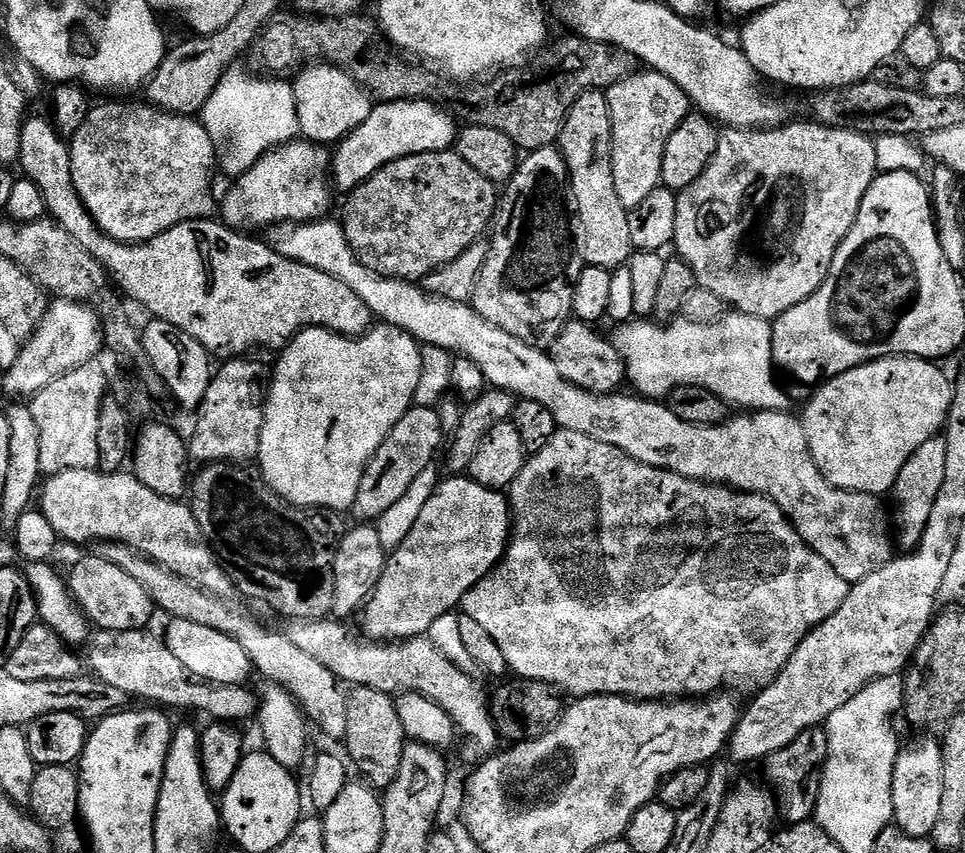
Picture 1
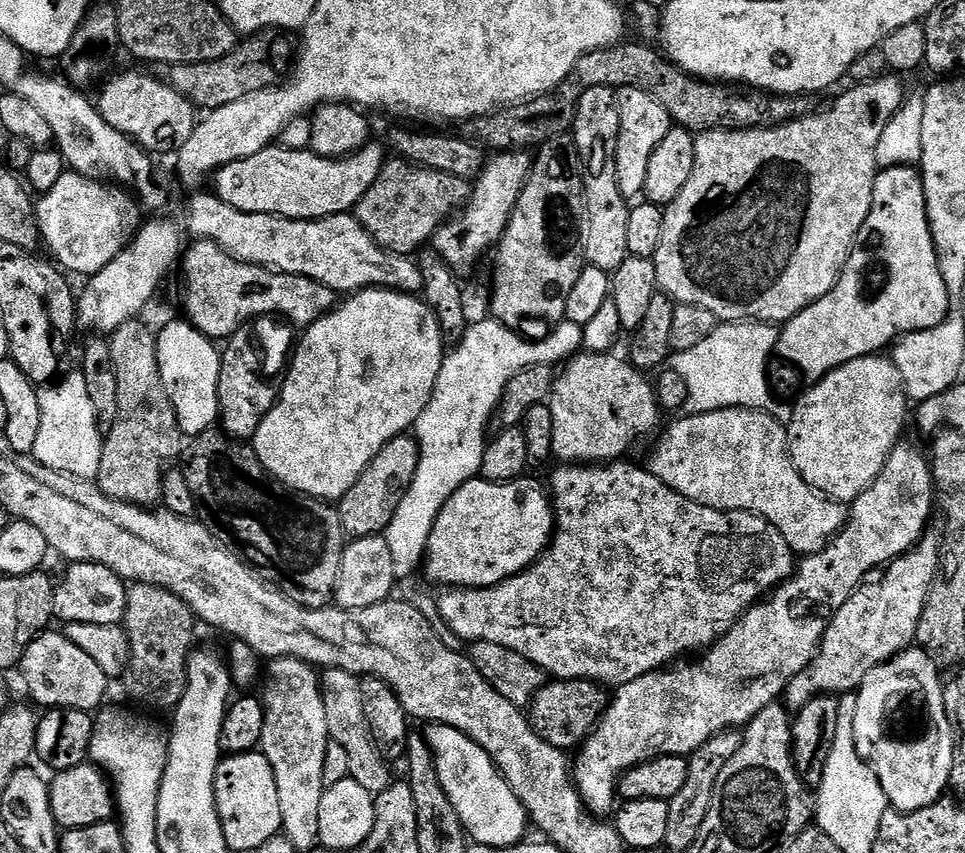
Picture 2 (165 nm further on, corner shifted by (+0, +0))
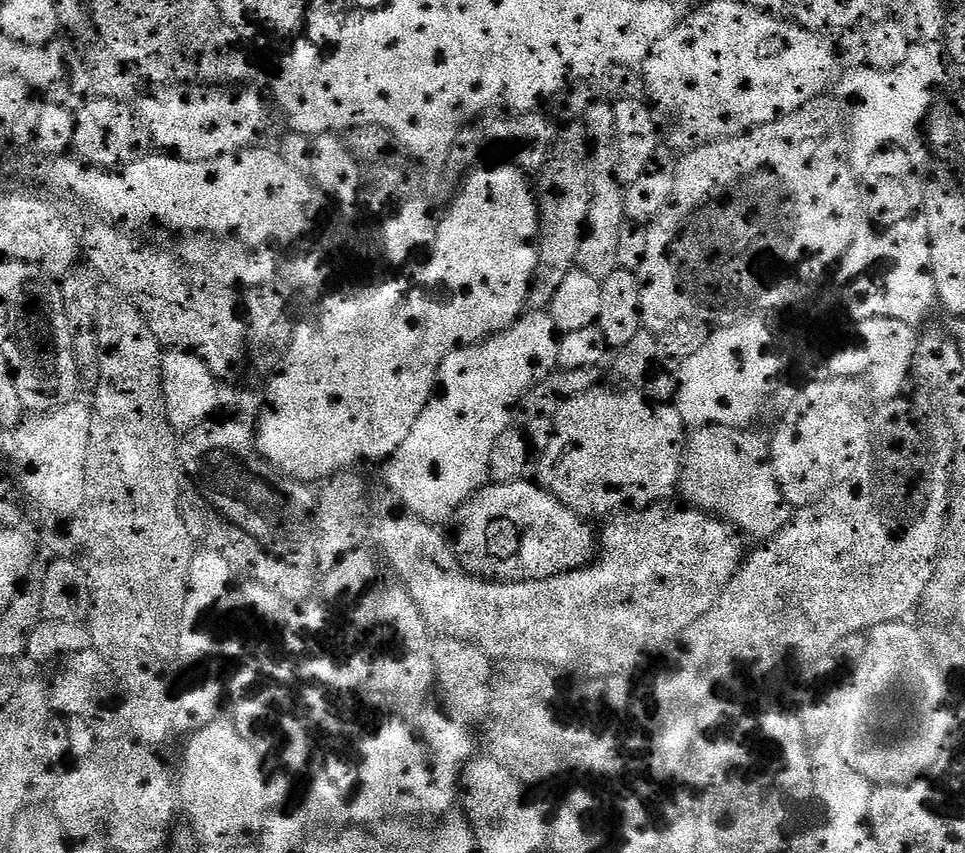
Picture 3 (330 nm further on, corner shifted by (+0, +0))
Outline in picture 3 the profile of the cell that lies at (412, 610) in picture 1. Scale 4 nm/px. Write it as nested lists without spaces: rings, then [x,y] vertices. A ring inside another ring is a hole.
[[[531,479],[509,484],[489,482],[456,512],[450,543],[460,565],[474,576],[489,582],[541,580],[592,563],[598,551],[598,536],[588,524],[585,517],[558,502]]]

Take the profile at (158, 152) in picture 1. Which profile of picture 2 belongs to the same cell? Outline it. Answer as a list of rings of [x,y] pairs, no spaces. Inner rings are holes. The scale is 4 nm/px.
[[[66,170],[56,185],[34,204],[36,224],[40,228],[43,247],[48,247],[47,255],[73,277],[87,278],[110,266],[120,251],[128,247],[142,223],[141,209],[135,203],[132,205],[120,193],[123,191],[119,187],[100,183],[104,182]]]

